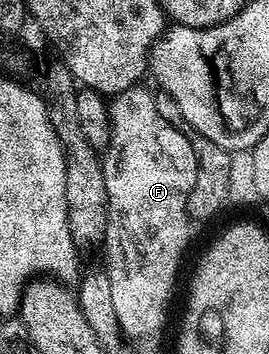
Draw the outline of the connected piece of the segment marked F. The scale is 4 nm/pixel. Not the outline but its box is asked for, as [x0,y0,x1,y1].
[103,86,197,332]

